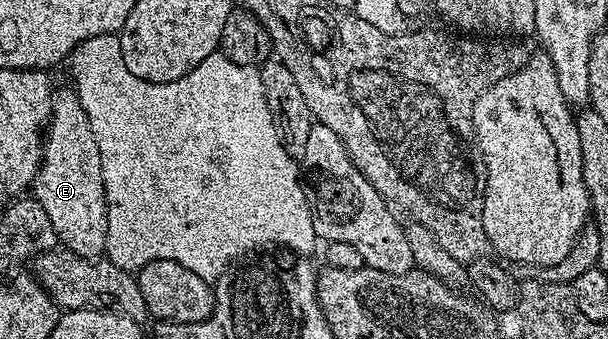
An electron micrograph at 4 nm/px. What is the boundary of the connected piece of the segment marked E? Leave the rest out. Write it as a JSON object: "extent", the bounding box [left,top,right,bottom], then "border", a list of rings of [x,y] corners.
{"extent":[33,91,107,258],"border":[[[60,91],[56,95],[55,107],[51,110],[51,122],[45,129],[43,163],[40,164],[39,173],[35,176],[33,196],[39,201],[45,214],[49,214],[49,222],[53,222],[53,230],[59,236],[59,244],[66,251],[92,258],[102,257],[106,253],[107,203],[105,186],[101,178],[101,150],[97,150],[97,138],[93,138],[89,118],[74,91]]]}

